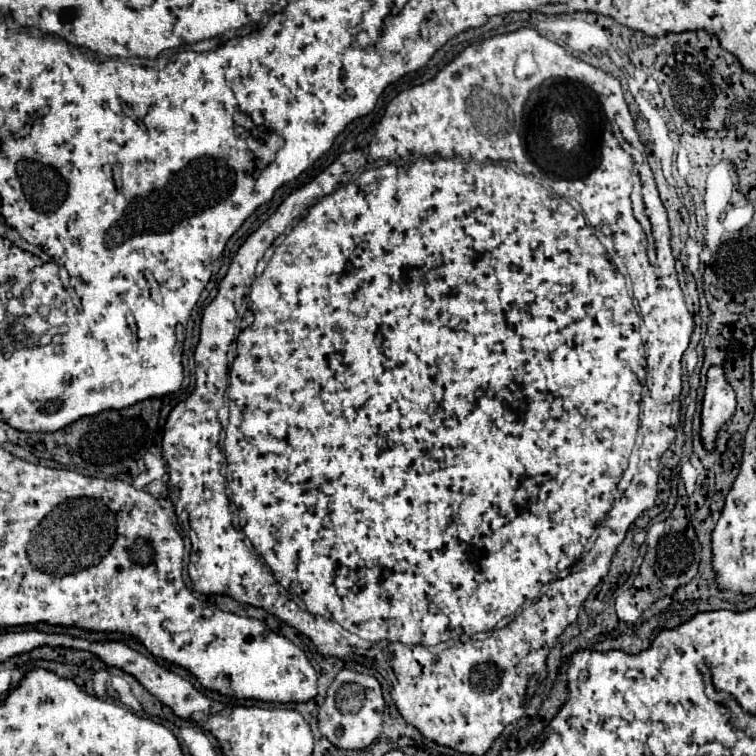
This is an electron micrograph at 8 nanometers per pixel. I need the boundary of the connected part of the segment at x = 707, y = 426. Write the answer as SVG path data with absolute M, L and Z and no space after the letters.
M712 366L706 374L706 388L702 400L702 444L706 450L714 450L718 430L734 416L736 394L726 380L724 366Z

